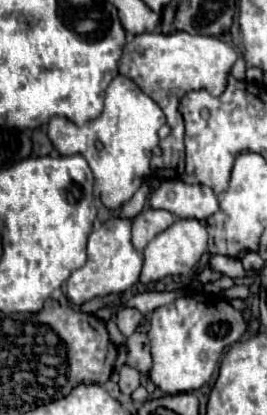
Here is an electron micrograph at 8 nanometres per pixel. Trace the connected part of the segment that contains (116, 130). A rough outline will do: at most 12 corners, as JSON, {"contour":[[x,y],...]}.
{"contour":[[128,77],[78,127],[52,117],[60,155],[84,155],[116,211],[150,175],[162,109]]}

